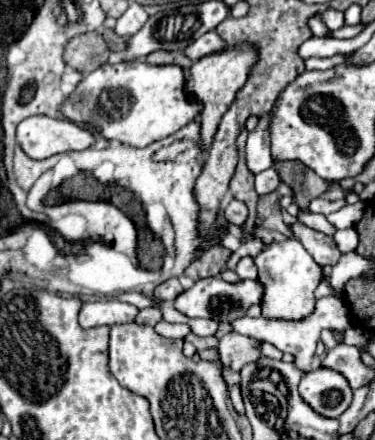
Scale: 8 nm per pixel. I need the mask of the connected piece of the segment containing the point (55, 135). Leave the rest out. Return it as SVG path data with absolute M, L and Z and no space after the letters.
M36 115L18 125L16 141L30 159L46 159L56 153L88 149L94 143L94 135L68 119Z

